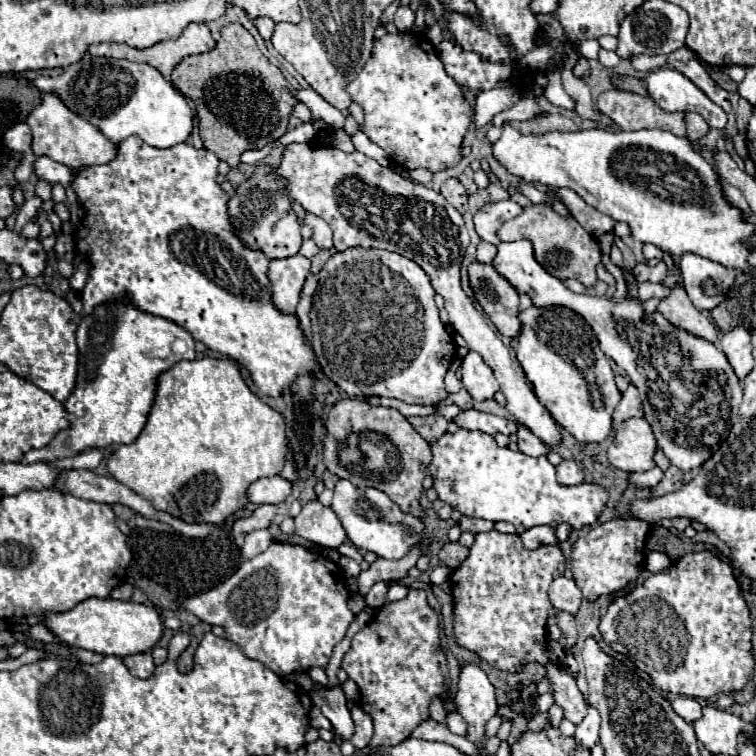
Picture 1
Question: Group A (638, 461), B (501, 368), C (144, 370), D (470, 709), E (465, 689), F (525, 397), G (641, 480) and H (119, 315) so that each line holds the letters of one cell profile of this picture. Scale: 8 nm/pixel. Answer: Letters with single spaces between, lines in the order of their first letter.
A
B F
C H
D E
G

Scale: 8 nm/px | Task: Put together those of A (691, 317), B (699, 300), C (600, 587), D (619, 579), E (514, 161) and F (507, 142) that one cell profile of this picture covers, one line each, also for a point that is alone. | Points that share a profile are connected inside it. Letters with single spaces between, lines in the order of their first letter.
A
B
C D
E F

